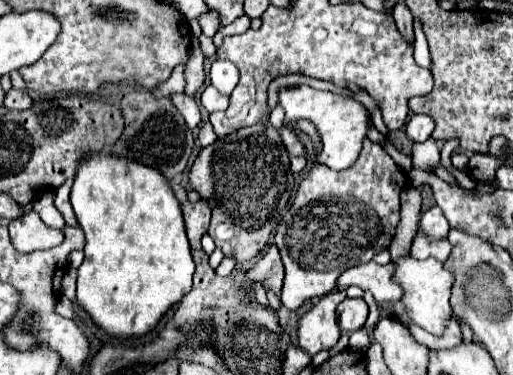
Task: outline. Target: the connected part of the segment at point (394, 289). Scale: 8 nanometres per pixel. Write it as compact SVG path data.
M367 262L355 268L345 270L339 276L337 288L339 290L347 290L349 286L359 286L361 290L369 290L375 300L381 302L395 302L403 298L403 290L401 286L397 286L397 282L393 282L393 270L395 270L395 262L389 262L387 266L379 266L377 262Z

